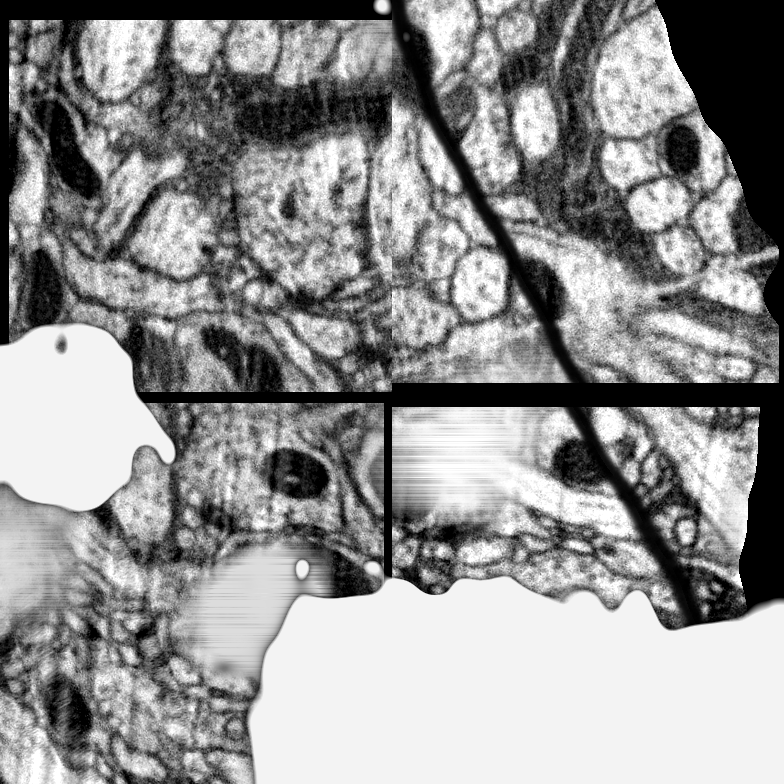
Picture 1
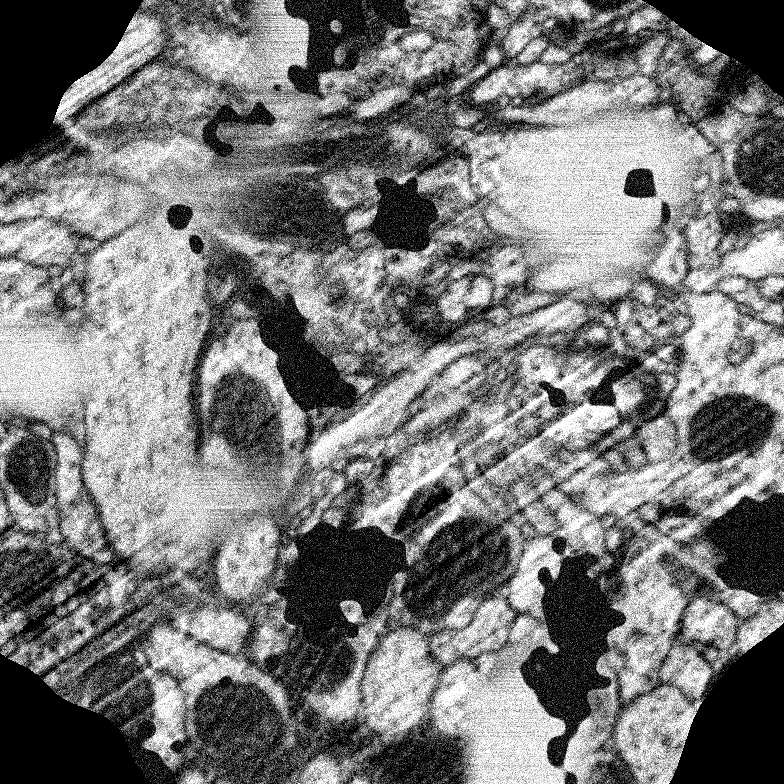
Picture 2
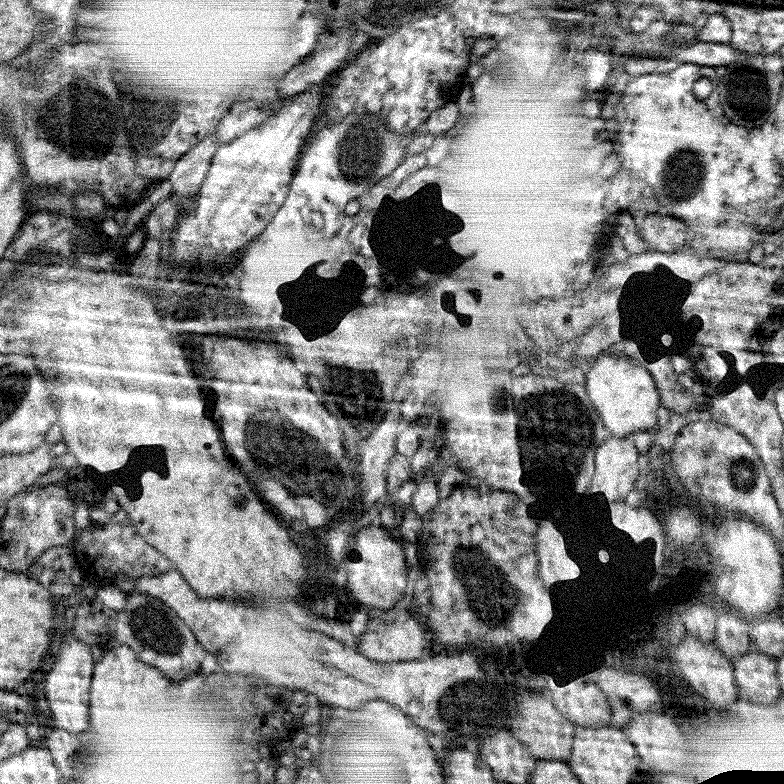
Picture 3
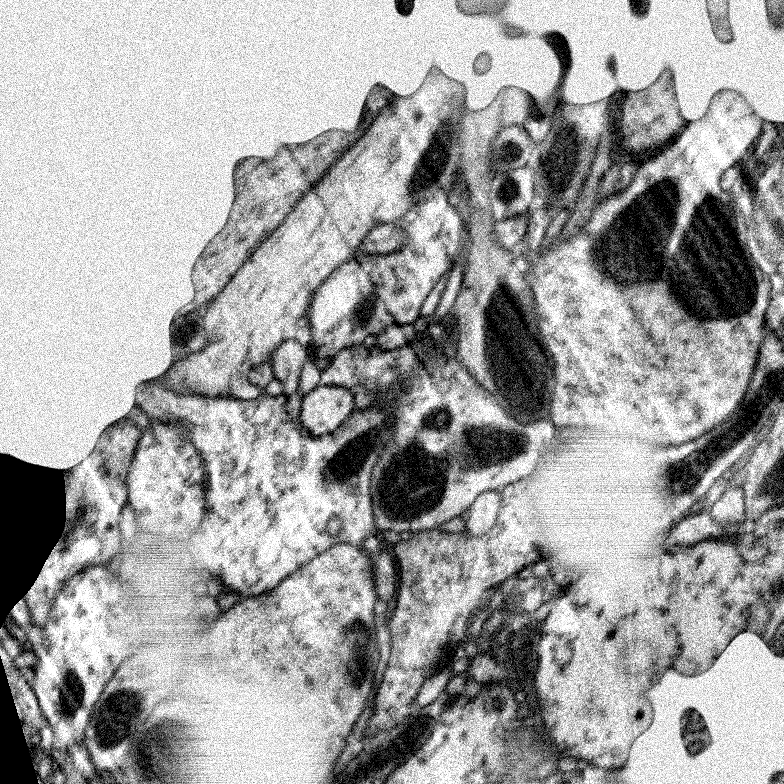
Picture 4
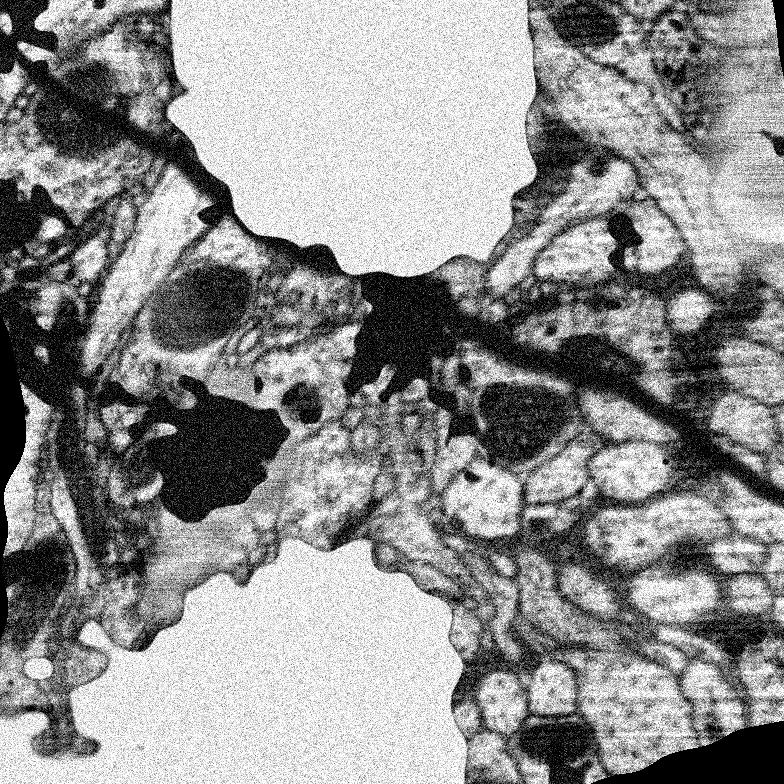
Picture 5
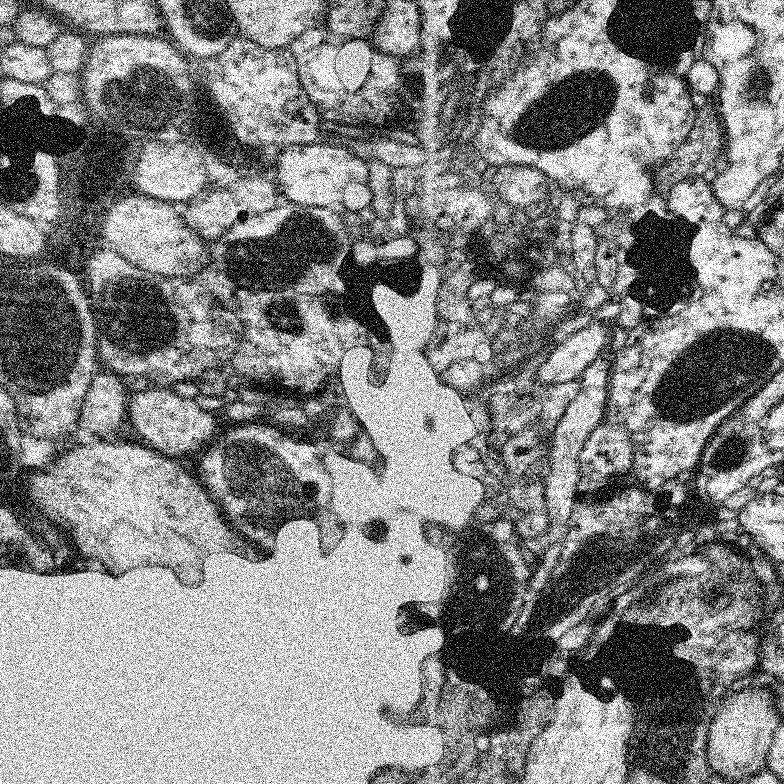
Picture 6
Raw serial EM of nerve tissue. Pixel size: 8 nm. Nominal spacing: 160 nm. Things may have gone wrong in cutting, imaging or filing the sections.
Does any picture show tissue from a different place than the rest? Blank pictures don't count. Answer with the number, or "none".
4

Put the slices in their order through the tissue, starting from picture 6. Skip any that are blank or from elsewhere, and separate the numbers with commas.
6, 2, 3, 5, 1

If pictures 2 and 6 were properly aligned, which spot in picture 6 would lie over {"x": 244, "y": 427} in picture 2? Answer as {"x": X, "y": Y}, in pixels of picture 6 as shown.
{"x": 285, "y": 513}

